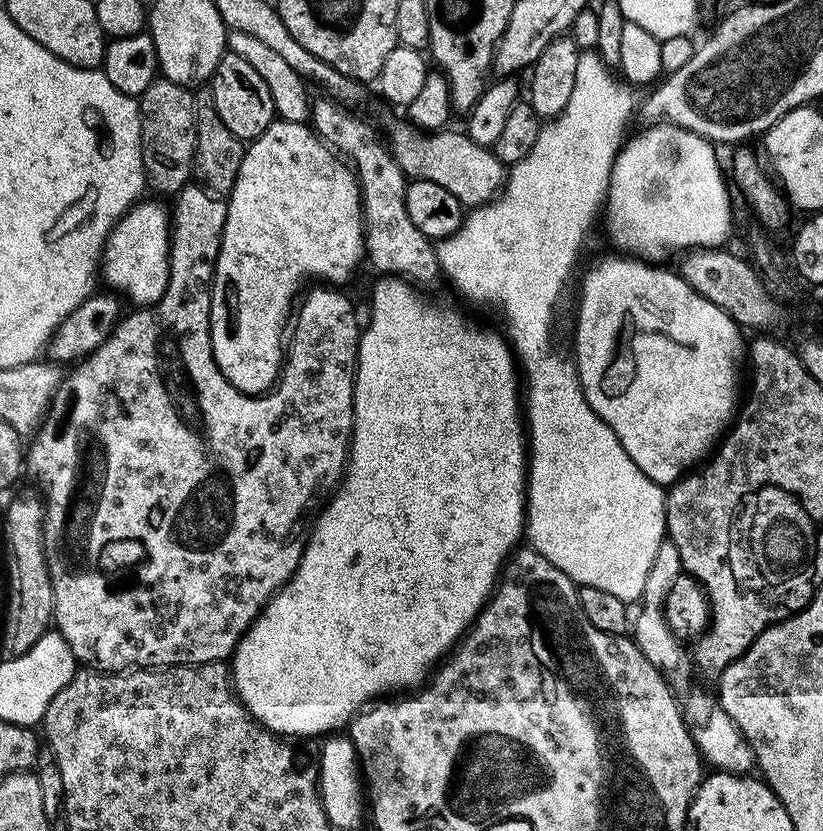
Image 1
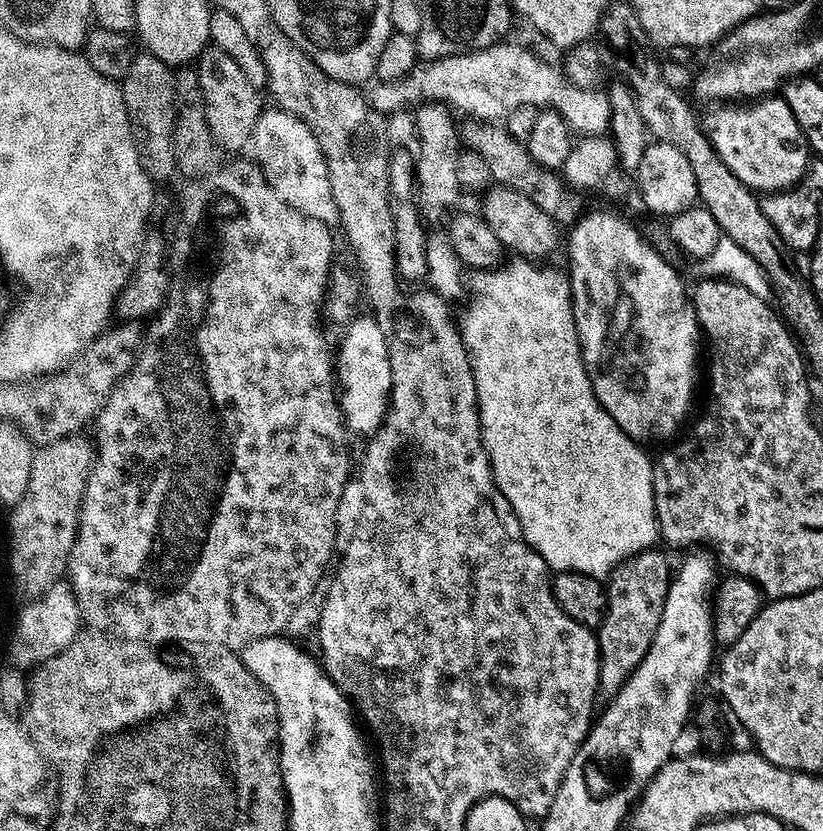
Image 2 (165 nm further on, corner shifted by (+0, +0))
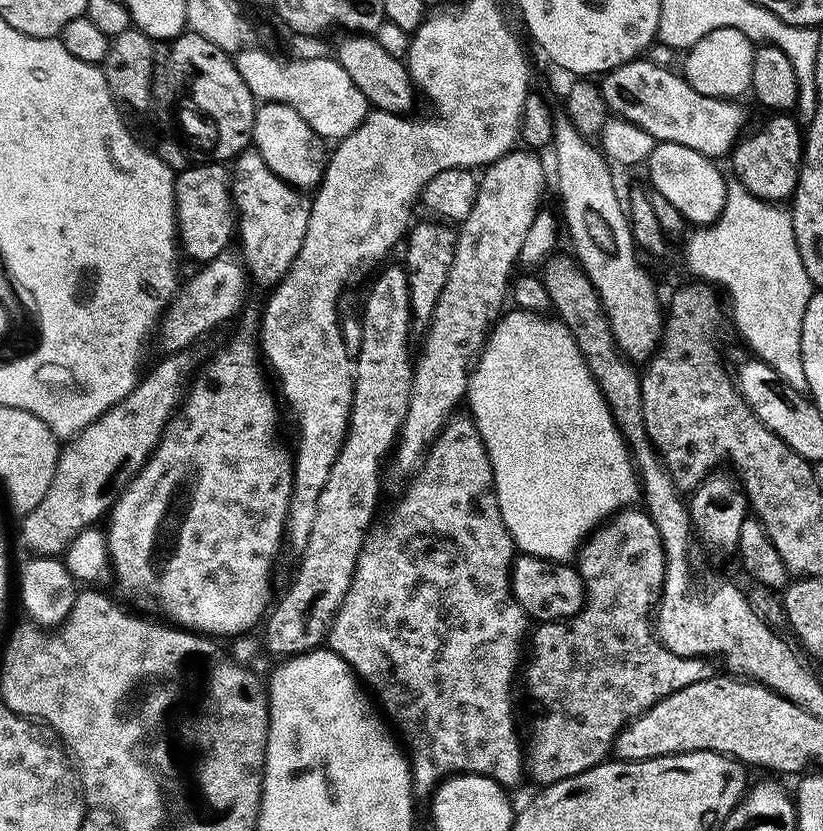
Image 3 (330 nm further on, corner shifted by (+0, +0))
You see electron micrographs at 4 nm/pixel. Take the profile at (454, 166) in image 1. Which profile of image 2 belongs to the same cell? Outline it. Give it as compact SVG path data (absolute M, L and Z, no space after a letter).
M492 186L483 193L484 209L482 215L486 226L498 234L498 242L512 254L520 258L527 258L533 262L544 262L547 256L552 256L556 251L561 251L562 236L560 240L561 225L557 224L546 210L541 210L534 201L513 188Z

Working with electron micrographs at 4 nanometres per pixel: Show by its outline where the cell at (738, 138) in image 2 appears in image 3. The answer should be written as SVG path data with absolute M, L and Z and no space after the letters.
M637 58L629 64L618 66L614 71L607 73L598 85L609 113L613 117L634 122L642 130L646 130L646 134L650 134L653 141L690 146L690 150L698 150L709 158L727 157L736 147L737 140L741 139L742 133L745 131L745 129L743 130L743 106L735 99L703 96L694 90L693 86L687 84L683 75L676 73L675 76L671 72L672 70L668 66L653 64L647 58Z

